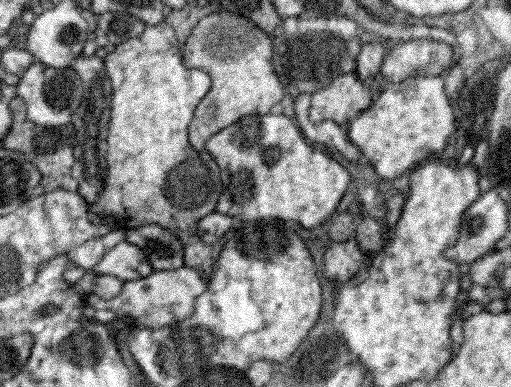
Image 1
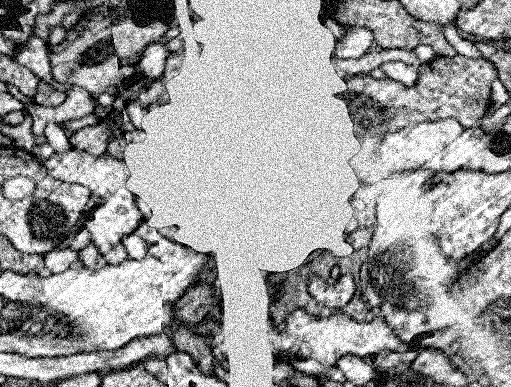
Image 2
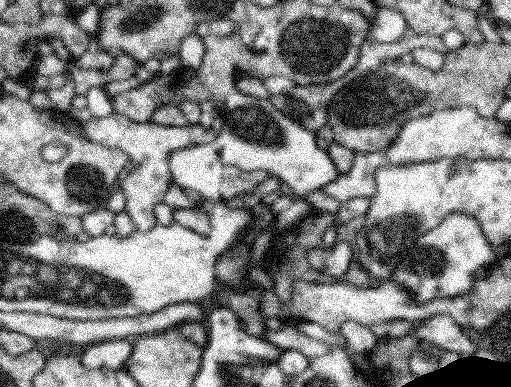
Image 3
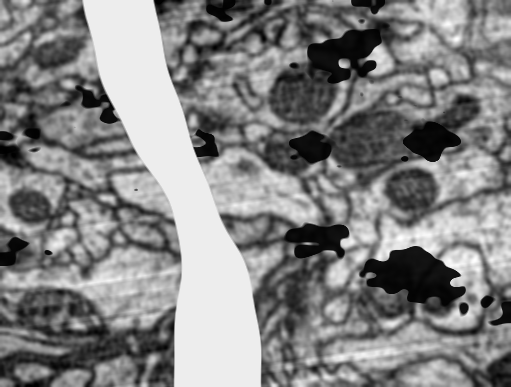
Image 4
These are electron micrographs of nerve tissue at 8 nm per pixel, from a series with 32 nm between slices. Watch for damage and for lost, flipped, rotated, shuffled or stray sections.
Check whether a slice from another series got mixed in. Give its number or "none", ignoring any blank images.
1

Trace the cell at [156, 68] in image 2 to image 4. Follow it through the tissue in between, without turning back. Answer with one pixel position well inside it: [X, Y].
[190, 55]

